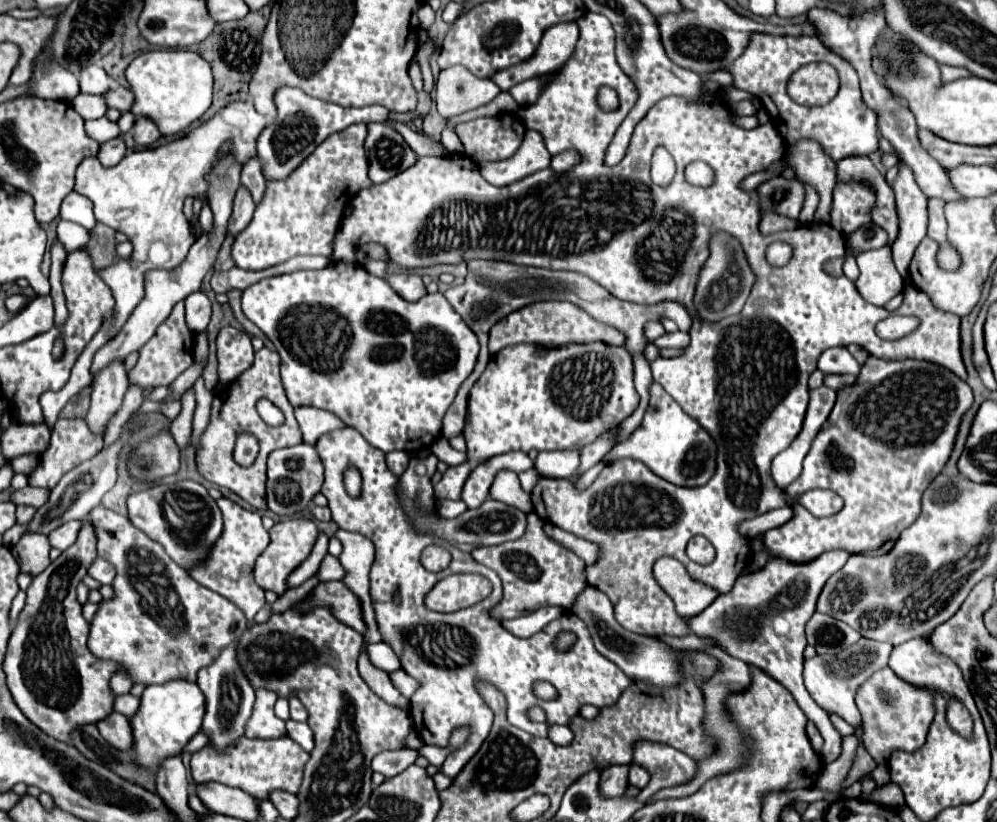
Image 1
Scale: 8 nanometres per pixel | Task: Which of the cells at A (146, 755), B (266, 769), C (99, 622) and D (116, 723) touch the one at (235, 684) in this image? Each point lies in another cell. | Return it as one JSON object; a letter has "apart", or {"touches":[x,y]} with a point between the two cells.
{"A":{"touches":[205,703]},"B":{"touches":[227,746]},"C":{"touches":[214,658]},"D":"apart"}

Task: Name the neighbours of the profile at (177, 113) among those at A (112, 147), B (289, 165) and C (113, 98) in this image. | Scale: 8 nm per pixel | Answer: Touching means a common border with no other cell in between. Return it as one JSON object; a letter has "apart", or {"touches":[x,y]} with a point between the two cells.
{"A":"apart","B":"apart","C":{"touches":[133,97]}}

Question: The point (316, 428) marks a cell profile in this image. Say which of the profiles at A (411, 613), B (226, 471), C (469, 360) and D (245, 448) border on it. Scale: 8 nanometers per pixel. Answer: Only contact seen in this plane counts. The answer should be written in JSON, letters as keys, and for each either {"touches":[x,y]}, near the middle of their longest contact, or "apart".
{"A":{"touches":[329,432]},"B":{"touches":[298,424]},"C":{"touches":[324,410]},"D":"apart"}

